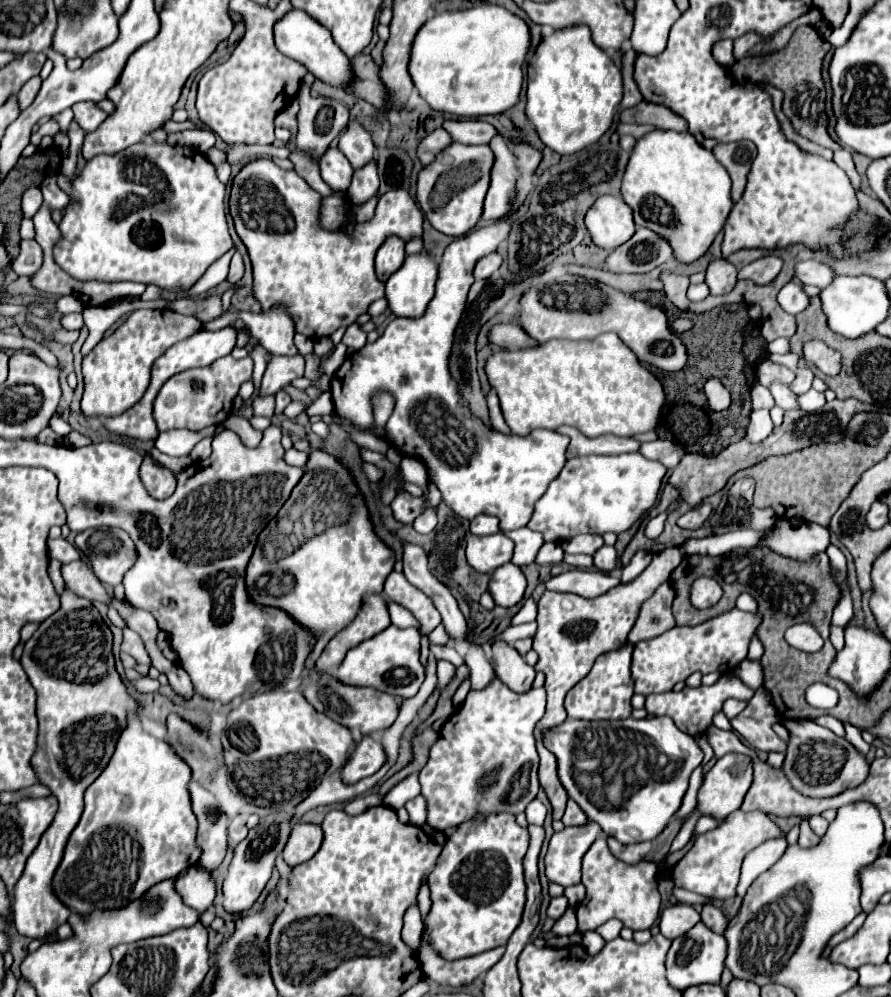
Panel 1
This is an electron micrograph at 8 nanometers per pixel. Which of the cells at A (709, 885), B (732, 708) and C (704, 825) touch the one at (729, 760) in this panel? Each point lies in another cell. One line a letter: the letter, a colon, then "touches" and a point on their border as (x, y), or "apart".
A: touches (730, 813)
B: apart
C: touches (711, 817)

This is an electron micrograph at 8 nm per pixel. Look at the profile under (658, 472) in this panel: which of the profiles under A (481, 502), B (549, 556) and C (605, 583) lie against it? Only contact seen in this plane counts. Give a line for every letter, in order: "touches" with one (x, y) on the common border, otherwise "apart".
A: touches (545, 491)
B: touches (552, 542)
C: apart

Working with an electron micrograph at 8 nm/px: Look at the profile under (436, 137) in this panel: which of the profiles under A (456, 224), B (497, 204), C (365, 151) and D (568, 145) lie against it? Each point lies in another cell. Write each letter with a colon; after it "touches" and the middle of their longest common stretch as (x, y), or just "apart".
A: touches (437, 154)
B: apart
C: apart
D: apart

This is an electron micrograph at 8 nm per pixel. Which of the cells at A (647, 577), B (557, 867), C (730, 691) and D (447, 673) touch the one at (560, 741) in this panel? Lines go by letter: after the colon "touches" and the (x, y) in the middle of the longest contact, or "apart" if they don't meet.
A: touches (555, 757)
B: touches (597, 825)
C: touches (675, 724)
D: apart

